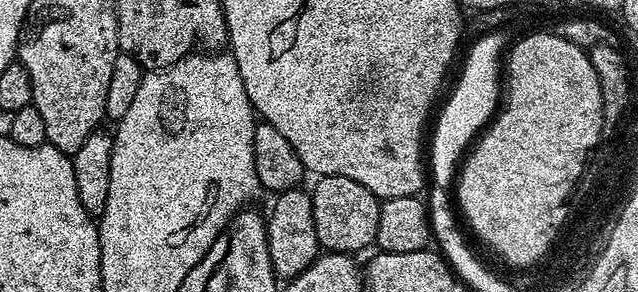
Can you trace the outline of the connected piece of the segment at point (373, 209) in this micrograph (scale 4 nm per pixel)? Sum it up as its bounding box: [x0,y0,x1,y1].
[310,175,381,256]

